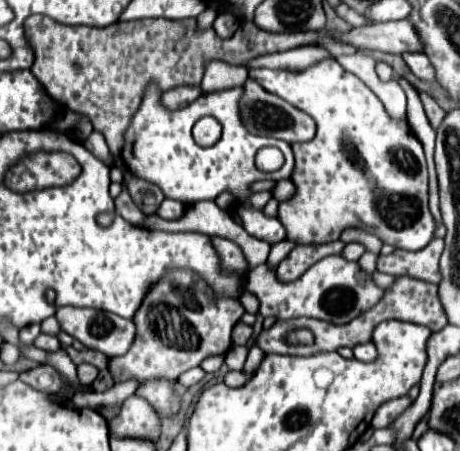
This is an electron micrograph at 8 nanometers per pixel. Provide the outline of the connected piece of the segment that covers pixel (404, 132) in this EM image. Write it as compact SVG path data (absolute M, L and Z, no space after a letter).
M332 56L304 68L302 72L258 68L250 70L264 90L284 98L298 110L310 114L316 122L316 136L310 142L294 144L296 166L292 182L296 186L294 198L280 202L278 218L282 220L288 238L296 244L322 244L340 238L348 226L364 226L378 234L384 244L392 244L402 250L420 250L434 238L436 222L428 208L428 172L422 144L412 134L406 122L392 120L376 94L354 74L348 74Z

